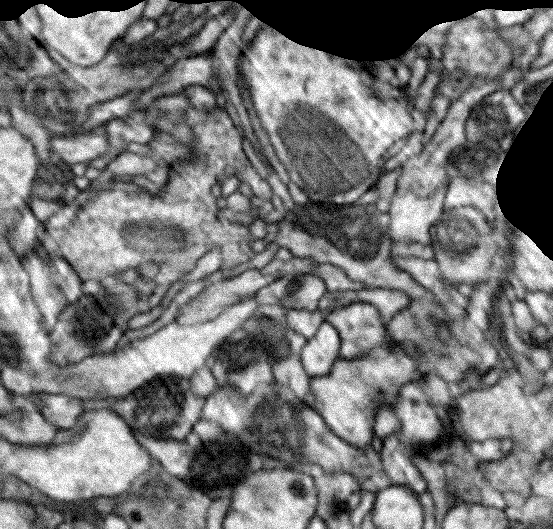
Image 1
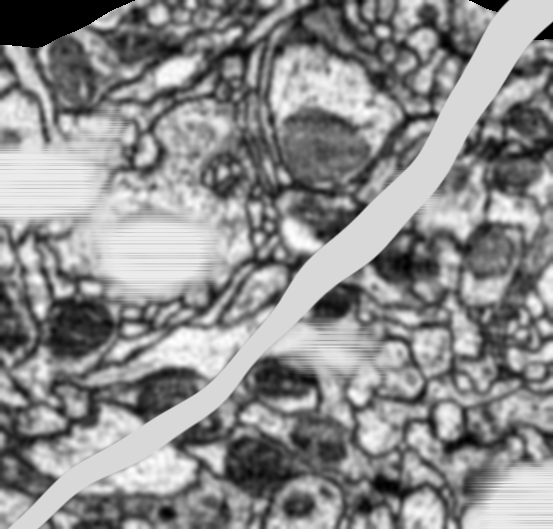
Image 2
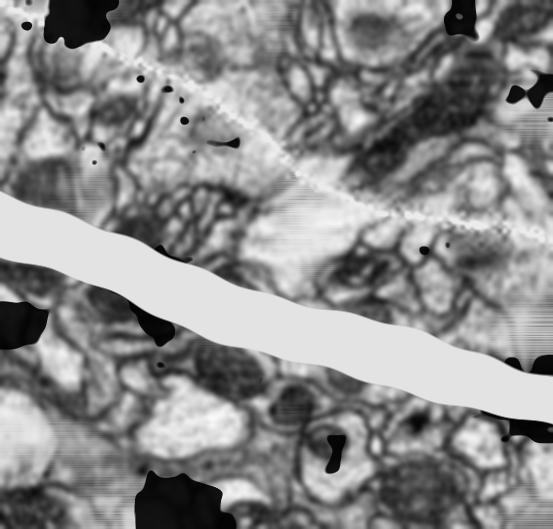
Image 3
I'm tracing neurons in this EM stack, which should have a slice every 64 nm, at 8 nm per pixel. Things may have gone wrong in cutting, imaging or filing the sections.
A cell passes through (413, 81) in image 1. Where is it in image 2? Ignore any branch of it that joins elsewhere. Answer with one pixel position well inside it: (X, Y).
(424, 40)

